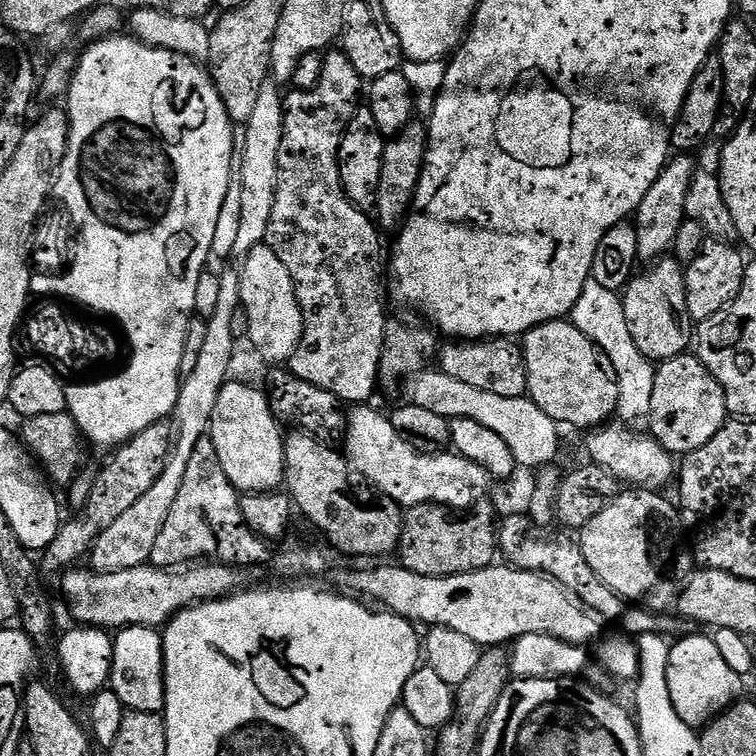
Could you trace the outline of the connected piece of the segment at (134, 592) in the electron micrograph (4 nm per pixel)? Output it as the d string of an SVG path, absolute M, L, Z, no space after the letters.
M200 562L183 570L154 568L151 563L117 572L97 572L85 568L76 566L63 573L64 596L77 625L105 630L130 626L159 629L183 608L232 595L241 587L242 576L241 569L219 562Z

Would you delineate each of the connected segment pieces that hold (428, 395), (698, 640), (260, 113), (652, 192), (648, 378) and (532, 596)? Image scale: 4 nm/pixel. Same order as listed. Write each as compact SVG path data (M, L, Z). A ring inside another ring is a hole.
M439 370L419 372L417 376L409 378L403 388L403 399L409 404L422 406L434 414L442 414L442 418L449 422L458 418L470 418L470 422L478 422L478 426L494 430L494 434L498 434L498 438L510 446L510 454L514 454L521 469L539 470L551 465L555 461L552 459L560 452L561 429L555 420L542 414L542 410L538 410L536 403L527 396L502 398L499 394L490 394L486 390L469 386L466 382L458 382L458 378L450 378L450 374Z
M704 635L688 636L675 641L667 664L667 682L675 712L688 726L697 730L707 727L720 713L739 701L744 694L745 684L743 677L723 661L711 635Z
M267 82L262 86L250 122L243 125L242 132L242 226L238 226L238 238L231 253L236 258L248 256L254 246L264 243L266 230L270 226L270 214L274 214L274 194L278 186L278 150L282 146L284 133L284 96L275 83Z
M688 154L673 155L664 165L662 174L654 182L654 186L646 190L646 198L642 198L634 214L634 227L638 234L637 261L655 262L672 252L674 238L678 238L678 230L686 219L686 194L690 194L690 182L698 171L698 165L692 159Z
M589 278L578 302L570 313L572 324L590 338L595 345L610 358L611 366L618 376L619 402L616 407L617 419L636 432L647 433L650 430L649 414L651 395L654 394L654 378L656 368L653 361L645 358L638 350L627 329L624 302L621 295L606 286L599 285L598 281Z
M385 562L380 569L373 571L337 571L334 578L336 578L337 589L361 601L383 606L396 616L401 616L403 620L458 630L458 634L466 634L470 642L481 646L504 646L509 642L514 642L519 636L539 632L545 632L559 640L581 646L591 645L591 640L599 638L601 617L591 608L585 608L568 589L557 584L552 577L544 576L541 572L521 570L515 566L496 567L489 566L482 570L463 572L453 576L423 576L399 566L391 568L391 563Z

